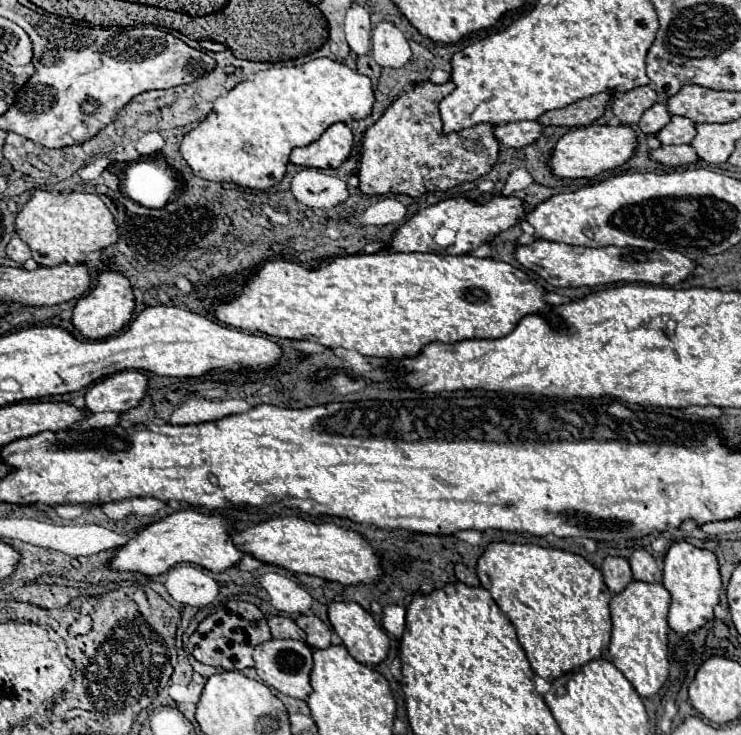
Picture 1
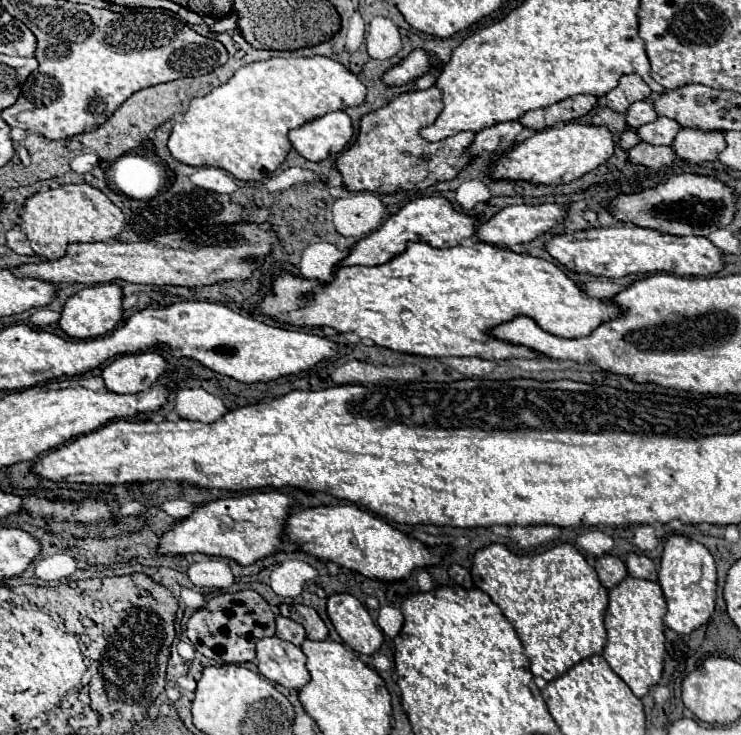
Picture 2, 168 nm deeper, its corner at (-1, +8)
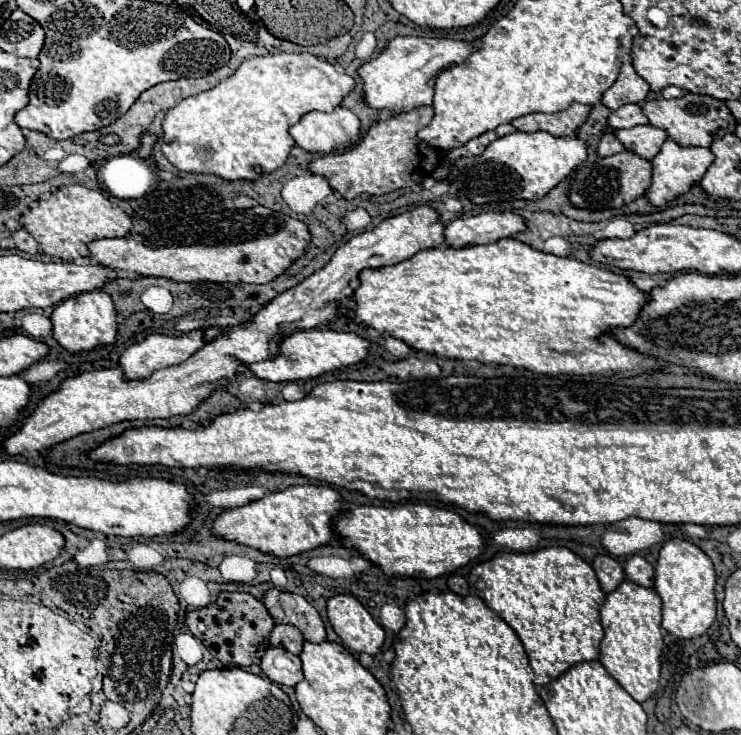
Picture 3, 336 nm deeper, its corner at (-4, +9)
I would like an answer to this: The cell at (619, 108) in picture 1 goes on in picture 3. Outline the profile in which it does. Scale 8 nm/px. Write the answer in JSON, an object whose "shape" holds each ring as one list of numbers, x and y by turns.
{"shape":[[625,62,619,70,619,78,615,80,615,84,603,92,601,102,609,110,617,110,623,104,643,102,647,94,649,94,649,84,641,76,637,76,637,72,629,62]]}

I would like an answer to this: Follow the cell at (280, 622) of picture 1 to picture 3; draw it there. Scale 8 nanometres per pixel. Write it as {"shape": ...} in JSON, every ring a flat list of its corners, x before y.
{"shape":[[277,624,271,632,271,646,275,648,285,648,291,654,299,654,301,646,303,646,303,636,295,626,283,626]]}

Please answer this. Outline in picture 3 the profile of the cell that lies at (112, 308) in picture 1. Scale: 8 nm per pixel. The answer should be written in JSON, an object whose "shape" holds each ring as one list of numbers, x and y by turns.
{"shape":[[93,290,93,292,83,292,77,296,71,296,63,302,59,302,53,308,51,314,51,324,53,324,53,338,61,348,65,348,71,354,77,352,91,352,95,348,111,346,115,342,117,334,117,312,113,306,113,300,109,294,103,290]]}

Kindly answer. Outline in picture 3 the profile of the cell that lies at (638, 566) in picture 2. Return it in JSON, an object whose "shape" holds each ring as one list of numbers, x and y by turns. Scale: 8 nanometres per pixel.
{"shape":[[633,554,625,562,623,570,625,570,625,578,629,582,635,582,635,584,639,584,643,588,653,588,653,576,655,576,655,572,653,572,653,566,645,558]]}

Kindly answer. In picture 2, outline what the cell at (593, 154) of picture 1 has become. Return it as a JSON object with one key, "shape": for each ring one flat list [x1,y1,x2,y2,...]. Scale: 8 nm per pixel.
{"shape":[[562,123,552,129,544,129,534,133,532,137,524,139,502,157,496,165,492,165,490,173,496,179,524,179,530,183,544,183,544,185,562,185,574,181,588,171,596,169,598,165,606,163,614,155,614,135,608,127,598,125,584,125,584,123]]}

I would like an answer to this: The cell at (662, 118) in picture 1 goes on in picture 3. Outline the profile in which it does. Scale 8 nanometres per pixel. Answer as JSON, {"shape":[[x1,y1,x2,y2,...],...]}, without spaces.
{"shape":[[625,104,625,106,621,106,621,108,617,108,617,110,613,110,613,112,609,114,607,124,609,124,613,130,633,128,633,126,639,126,639,124,647,124,647,118,643,116,639,104]]}

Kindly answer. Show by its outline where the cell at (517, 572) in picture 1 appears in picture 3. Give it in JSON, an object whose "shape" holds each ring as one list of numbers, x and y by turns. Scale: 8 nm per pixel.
{"shape":[[543,548,537,552,521,554,521,552,501,552,493,560,477,564,469,574,469,588,473,594,479,594,483,602,503,618,519,636,529,656,529,664,533,670,533,684,545,686,551,680,559,678,571,666,597,660,599,658,599,644,603,638,603,626,599,620,599,610,605,602,605,594,599,588,597,576,593,568,573,554,567,548]]}

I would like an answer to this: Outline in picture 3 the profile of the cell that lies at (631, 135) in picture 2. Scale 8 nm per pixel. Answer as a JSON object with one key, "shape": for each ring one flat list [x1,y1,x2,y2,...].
{"shape":[[605,132,597,144,597,156,599,158,605,158,605,156,613,156,613,154,619,154,623,152,623,144,611,134,611,132]]}

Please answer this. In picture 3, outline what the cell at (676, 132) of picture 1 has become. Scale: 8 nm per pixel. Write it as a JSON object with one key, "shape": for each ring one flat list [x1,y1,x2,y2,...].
{"shape":[[649,124,627,128,627,130,617,130,613,134,625,146,625,150,629,150,645,160,651,160,659,152,661,144,667,140,665,130,653,128]]}

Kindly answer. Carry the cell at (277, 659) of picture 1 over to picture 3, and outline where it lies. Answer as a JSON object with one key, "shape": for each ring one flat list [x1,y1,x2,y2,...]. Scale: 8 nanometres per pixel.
{"shape":[[269,648,261,658,261,670,279,686,295,686,303,680,299,656,293,656,283,648]]}

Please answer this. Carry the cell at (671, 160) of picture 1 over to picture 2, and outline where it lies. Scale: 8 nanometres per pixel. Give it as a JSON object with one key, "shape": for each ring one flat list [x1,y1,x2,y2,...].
{"shape":[[638,143,636,147,632,147,628,151,630,161,640,163,640,165,648,165,652,169,662,169,662,167,670,167,678,155,674,153,674,147,670,145,646,145,646,143]]}

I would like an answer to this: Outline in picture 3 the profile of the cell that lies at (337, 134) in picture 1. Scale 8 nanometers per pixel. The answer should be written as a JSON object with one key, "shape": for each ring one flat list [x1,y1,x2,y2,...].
{"shape":[[337,106,333,112,305,114,289,132,307,152,345,152,357,146,359,118,351,110]]}

